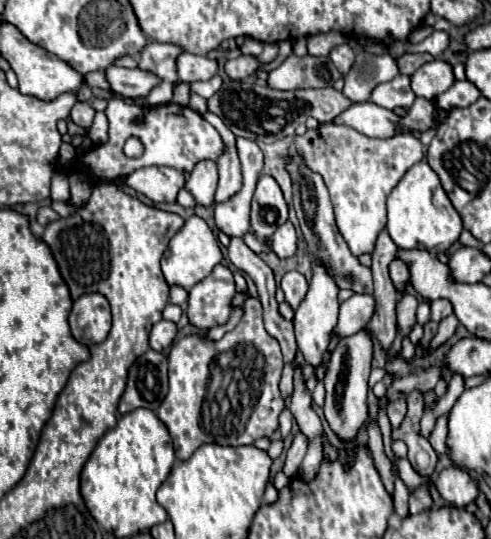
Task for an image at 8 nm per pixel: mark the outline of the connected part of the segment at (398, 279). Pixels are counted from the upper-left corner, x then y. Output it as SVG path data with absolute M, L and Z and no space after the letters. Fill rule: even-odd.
M395 257L389 263L389 277L391 277L395 289L401 291L401 293L405 293L405 289L409 285L409 267L405 265L405 261L401 261L399 257Z

